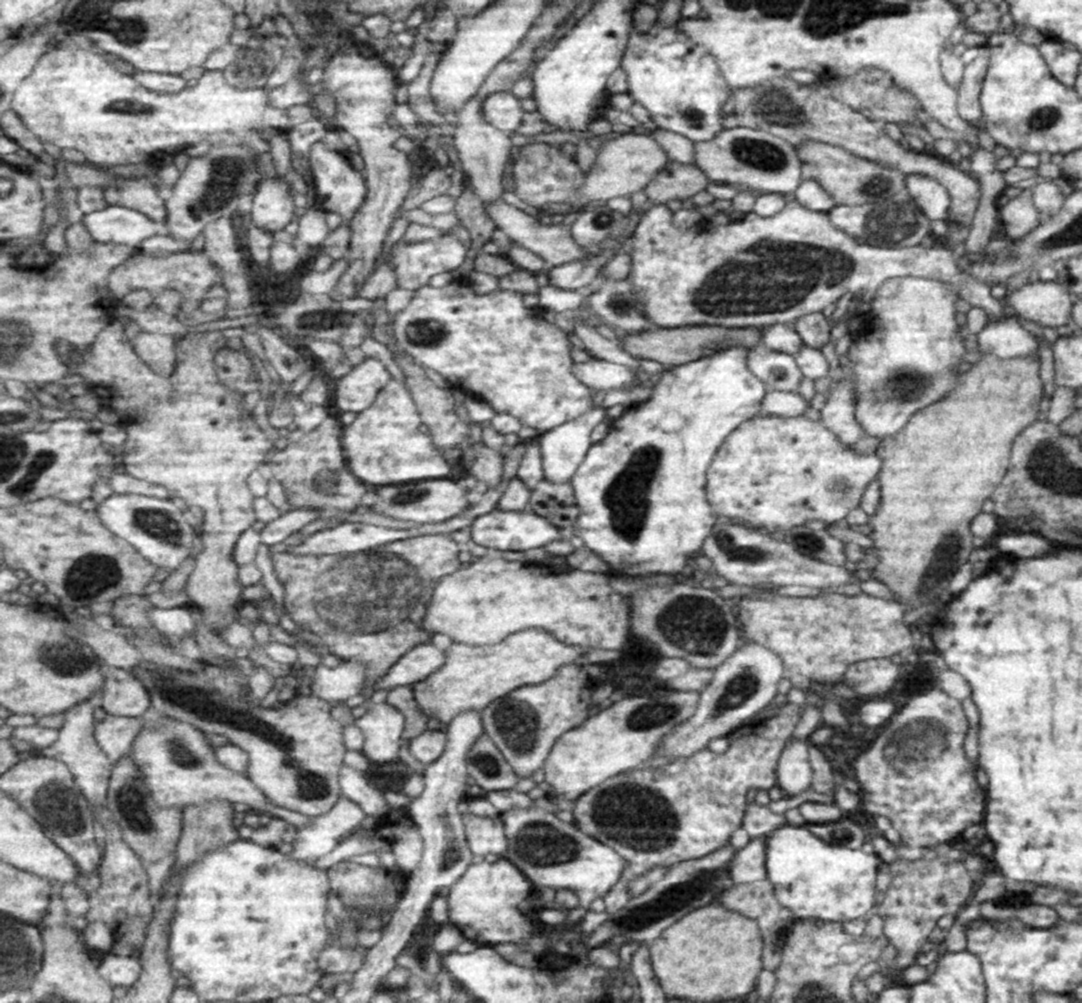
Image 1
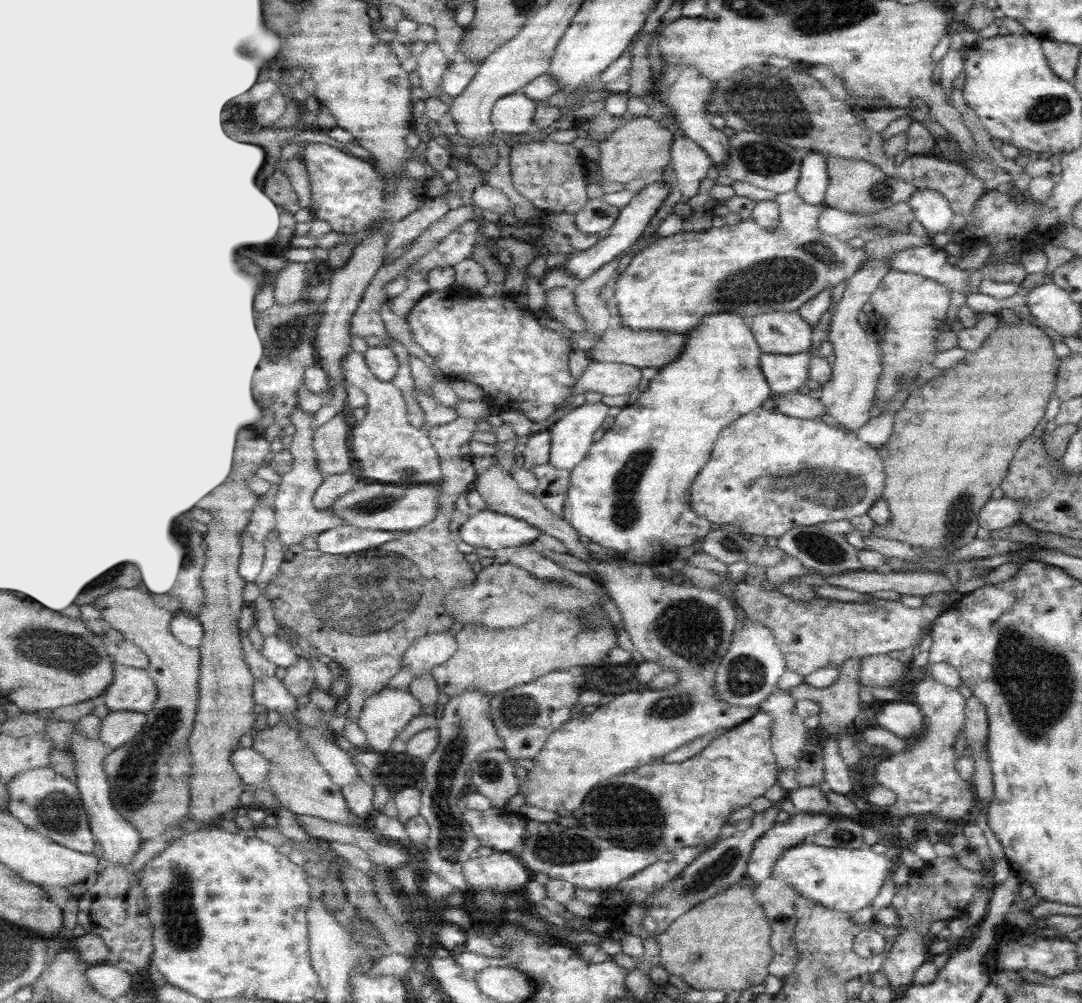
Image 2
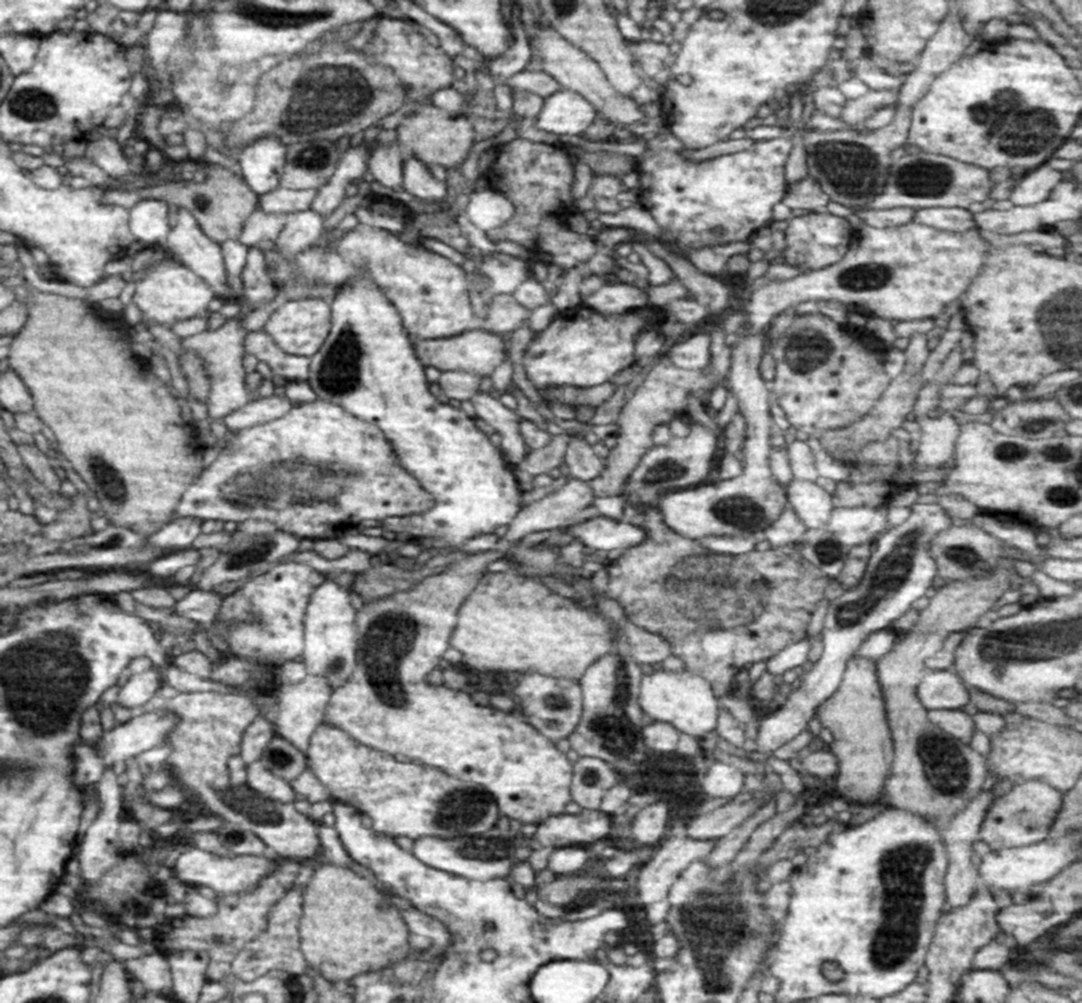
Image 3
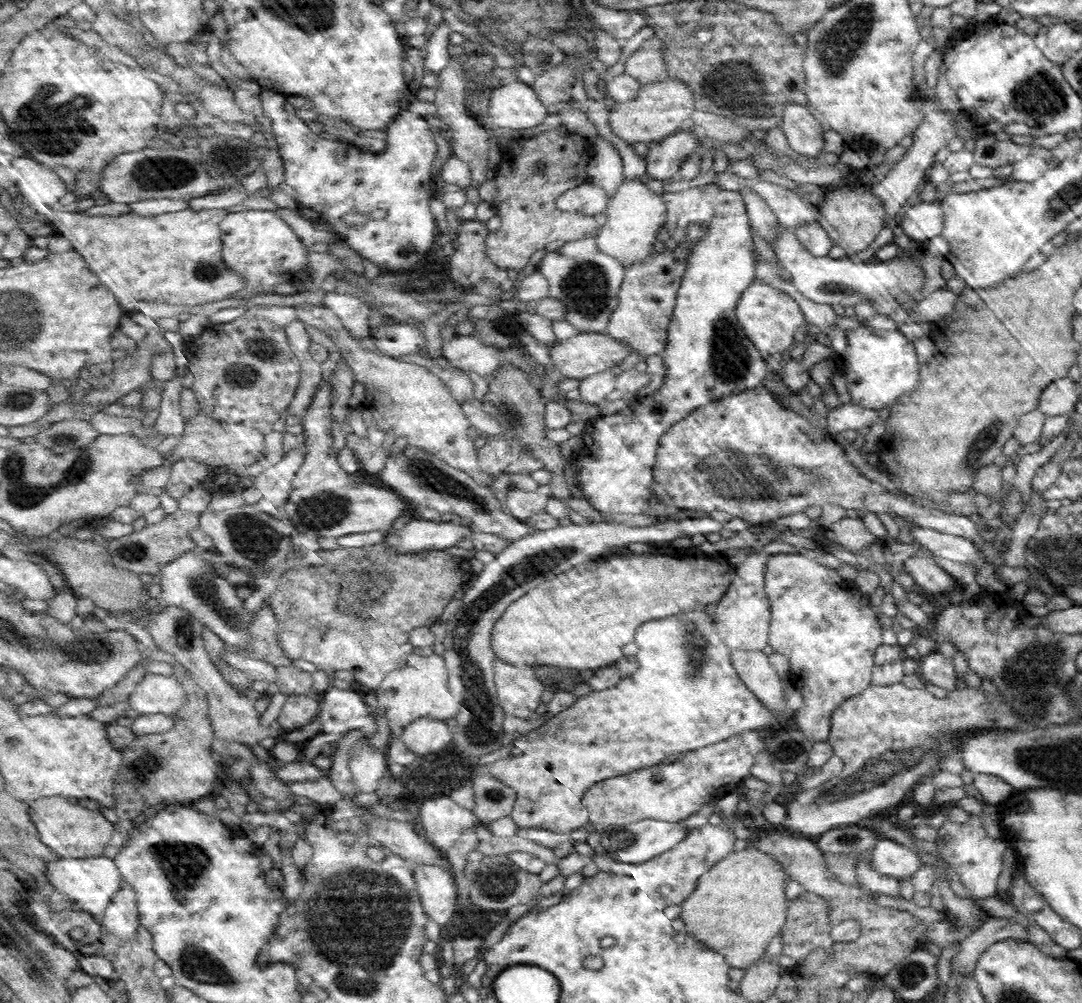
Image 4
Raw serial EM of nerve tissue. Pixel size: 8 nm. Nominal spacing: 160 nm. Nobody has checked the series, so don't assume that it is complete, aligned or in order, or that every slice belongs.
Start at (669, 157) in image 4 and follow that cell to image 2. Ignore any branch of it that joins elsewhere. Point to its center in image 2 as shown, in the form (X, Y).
(635, 218)

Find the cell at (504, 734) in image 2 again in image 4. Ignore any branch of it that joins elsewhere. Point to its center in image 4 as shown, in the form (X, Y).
(521, 693)

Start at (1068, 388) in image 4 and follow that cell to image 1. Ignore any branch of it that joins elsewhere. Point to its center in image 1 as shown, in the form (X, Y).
(1074, 356)

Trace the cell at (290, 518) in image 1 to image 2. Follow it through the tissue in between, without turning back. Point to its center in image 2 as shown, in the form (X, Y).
(334, 487)

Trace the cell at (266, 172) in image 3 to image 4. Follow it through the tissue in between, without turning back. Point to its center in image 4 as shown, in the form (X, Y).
(805, 136)

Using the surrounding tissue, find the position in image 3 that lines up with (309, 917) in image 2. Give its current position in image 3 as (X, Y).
(772, 917)

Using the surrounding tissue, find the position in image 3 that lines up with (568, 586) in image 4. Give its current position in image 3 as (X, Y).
(508, 592)

